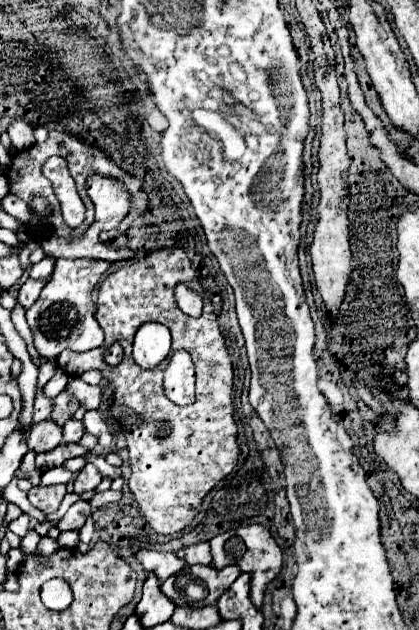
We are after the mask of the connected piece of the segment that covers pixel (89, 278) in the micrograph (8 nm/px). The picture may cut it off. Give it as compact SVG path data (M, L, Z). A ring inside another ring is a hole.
M58 259L56 261L48 285L42 289L36 303L30 309L26 309L26 319L34 335L36 351L44 359L58 357L64 349L88 351L104 343L104 331L94 319L92 291L108 267L110 261L102 261L102 259Z

